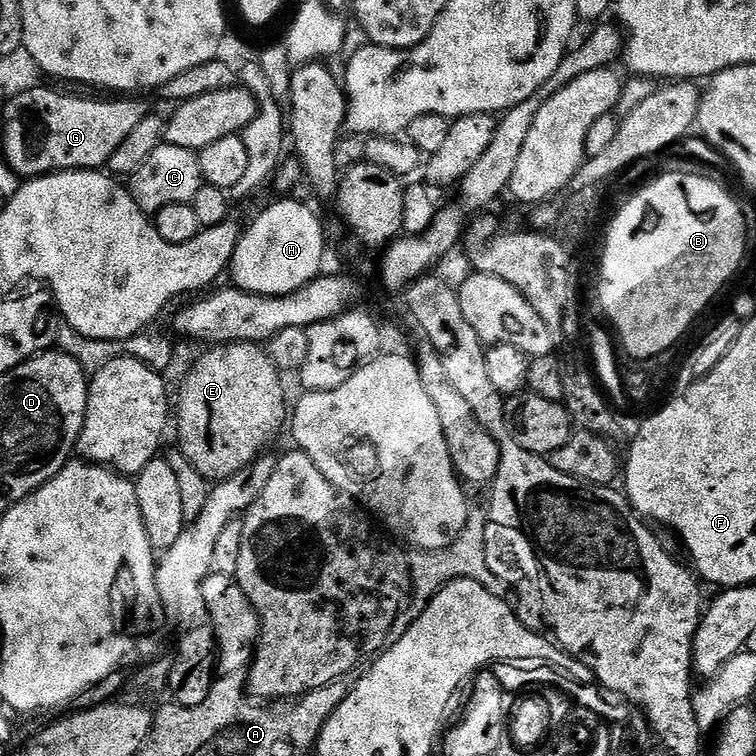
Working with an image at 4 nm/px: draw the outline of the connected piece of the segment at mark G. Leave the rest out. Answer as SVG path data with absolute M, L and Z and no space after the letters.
M39 86L29 92L13 95L11 99L8 100L10 102L4 108L4 148L2 148L2 154L7 158L8 164L14 169L17 176L21 178L33 178L44 176L51 172L64 172L68 169L101 169L107 165L107 162L113 156L114 151L126 140L127 135L134 130L134 127L138 126L139 122L142 122L143 118L151 115L152 112L152 108L150 108L148 103L142 100L136 100L140 98L114 98L112 99L114 101L104 100L100 102L96 100L97 98L73 96L67 91L64 92L51 92L51 90L45 88L45 86Z

